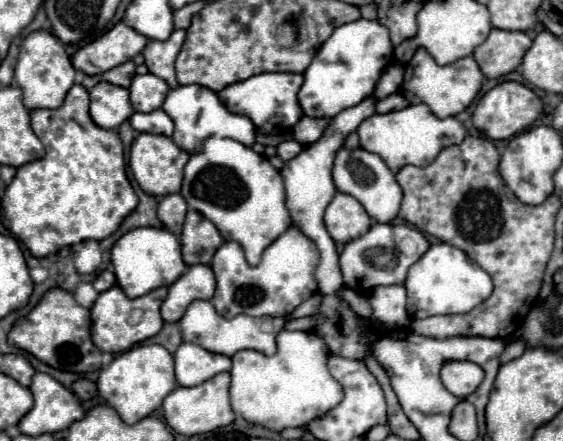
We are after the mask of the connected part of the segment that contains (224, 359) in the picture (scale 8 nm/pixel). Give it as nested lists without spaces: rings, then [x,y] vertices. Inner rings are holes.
[[[184,342],[176,354],[176,380],[180,386],[196,386],[220,372],[228,372],[232,368],[232,362],[228,356],[208,352],[206,348],[194,344],[194,342]]]

